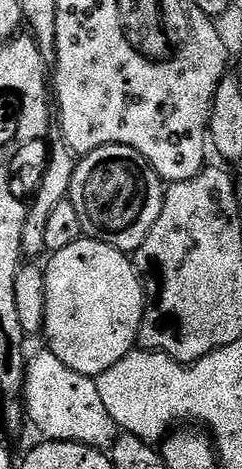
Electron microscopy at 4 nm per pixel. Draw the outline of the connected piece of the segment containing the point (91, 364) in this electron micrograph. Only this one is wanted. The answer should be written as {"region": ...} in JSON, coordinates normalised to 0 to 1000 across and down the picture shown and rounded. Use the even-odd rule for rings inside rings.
{"region":[[[339,507],[293,516],[293,525],[215,539],[198,548],[202,563],[182,565],[186,574],[186,625],[194,627],[194,661],[186,663],[186,706],[178,725],[190,725],[198,748],[227,755],[227,763],[244,763],[244,772],[260,772],[260,780],[277,780],[293,789],[310,789],[347,802],[405,804],[421,802],[442,789],[459,789],[459,780],[475,780],[475,772],[492,772],[492,763],[508,763],[529,751],[554,748],[566,733],[566,714],[583,701],[591,687],[591,670],[599,667],[599,608],[583,588],[566,580],[566,565],[521,539],[492,535],[475,525],[442,525],[405,512]]]}

